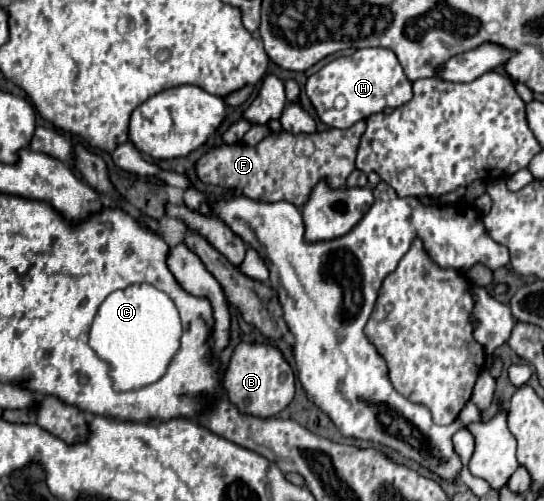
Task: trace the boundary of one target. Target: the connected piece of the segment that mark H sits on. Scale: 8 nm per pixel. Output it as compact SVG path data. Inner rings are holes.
M383 47L357 49L349 57L339 57L327 63L321 71L313 73L307 79L305 91L313 107L317 109L319 119L329 127L339 129L347 129L361 119L381 113L385 107L397 109L413 97L411 83L407 81L395 53Z

